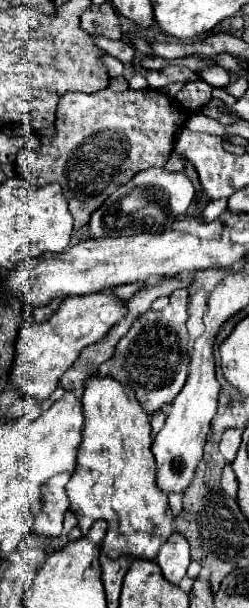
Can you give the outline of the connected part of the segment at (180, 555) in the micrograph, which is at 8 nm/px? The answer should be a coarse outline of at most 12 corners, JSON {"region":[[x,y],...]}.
{"region":[[173,533],[157,557],[163,577],[179,585],[191,555],[187,539]]}

